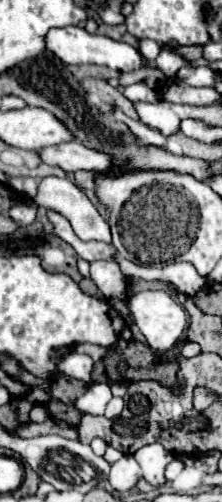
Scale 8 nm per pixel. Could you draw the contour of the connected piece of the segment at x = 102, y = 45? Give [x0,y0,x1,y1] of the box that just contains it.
[47,27,145,71]

